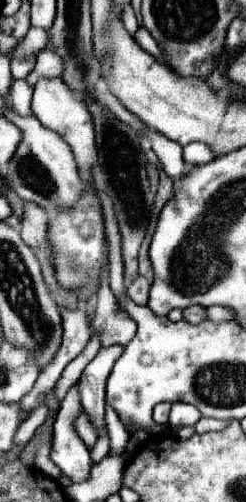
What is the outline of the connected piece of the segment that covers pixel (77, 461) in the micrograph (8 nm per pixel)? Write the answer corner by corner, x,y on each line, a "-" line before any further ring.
73,384
65,394
65,398
61,400
61,408
53,424
53,446
51,446
51,460
73,482
87,480
87,472
91,470
89,448
75,430
75,420
81,416
81,412
83,406
81,406
79,384

